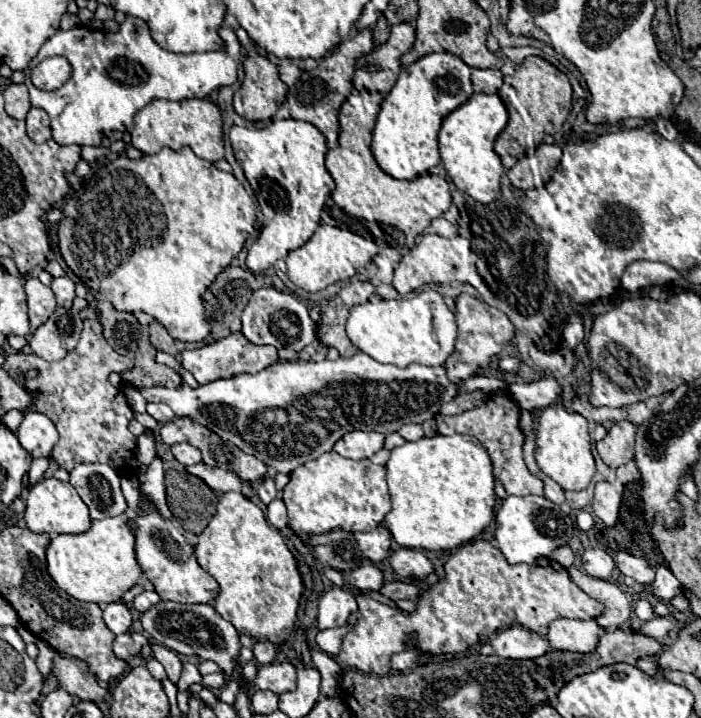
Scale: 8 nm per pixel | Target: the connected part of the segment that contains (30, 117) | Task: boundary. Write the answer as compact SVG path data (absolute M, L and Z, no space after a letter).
M31 108L27 114L27 134L35 142L45 142L51 138L51 126L49 116L43 108Z

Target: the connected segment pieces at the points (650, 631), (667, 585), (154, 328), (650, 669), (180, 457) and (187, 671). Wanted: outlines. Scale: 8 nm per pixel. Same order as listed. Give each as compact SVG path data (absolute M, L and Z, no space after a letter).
M655 616L653 620L649 620L649 622L645 622L641 628L637 628L635 632L637 634L643 634L643 636L649 636L649 638L665 638L665 636L669 636L669 632L673 630L673 624L671 624L671 620L669 618L659 618L659 616Z
M659 566L659 568L657 568L657 576L655 576L651 588L653 588L653 594L655 594L659 600L663 600L663 602L669 602L673 596L677 596L677 594L681 592L679 580L677 580L677 578L673 576L673 572L671 572L669 568L665 568L665 566Z
M151 322L151 324L149 324L149 334L151 334L153 346L155 346L157 350L161 350L161 352L167 352L167 354L177 356L179 352L183 352L185 348L189 348L189 344L171 338L169 332L167 332L159 322Z
M643 656L641 660L637 660L637 668L649 676L659 676L659 666L655 666L653 658L649 658L649 656Z
M175 444L175 446L171 446L171 452L177 458L177 462L181 462L183 466L201 462L201 452L191 444Z
M183 662L183 674L181 674L181 680L179 680L179 684L177 684L177 688L179 690L187 690L191 684L195 684L195 682L201 682L201 672L199 672L199 668L193 664L193 662Z

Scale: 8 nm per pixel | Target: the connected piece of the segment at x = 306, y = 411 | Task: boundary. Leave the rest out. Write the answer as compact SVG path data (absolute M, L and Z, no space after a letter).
M357 352L355 356L351 358L337 358L337 360L321 360L321 362L303 362L303 360L295 360L295 362L275 362L271 364L269 368L265 368L263 372L259 374L241 374L241 376L235 376L235 378L229 378L229 380L215 380L215 382L209 382L205 386L199 386L199 388L189 388L187 384L181 384L179 388L161 388L161 386L153 386L153 388L141 388L139 392L143 394L143 398L147 402L165 402L177 416L189 416L189 418L195 418L199 424L207 426L209 430L213 430L215 434L219 434L223 440L229 440L233 442L237 448L241 448L243 452L247 454L253 454L255 458L259 458L261 462L265 462L267 466L275 468L277 472L283 472L283 474L289 474L293 472L295 468L299 468L301 464L309 462L309 460L317 460L321 454L325 452L331 452L333 450L333 444L345 436L347 432L353 432L353 430L375 430L375 432L381 432L381 434L389 434L389 432L397 432L403 424L409 424L409 422L415 422L415 424L421 424L433 416L439 414L439 408L441 408L441 400L443 402L449 402L457 396L461 388L461 382L451 382L447 378L447 372L443 366L421 366L421 364L409 364L407 368L397 368L397 366L391 366L391 364L379 364L375 362L371 356L367 356L365 352Z

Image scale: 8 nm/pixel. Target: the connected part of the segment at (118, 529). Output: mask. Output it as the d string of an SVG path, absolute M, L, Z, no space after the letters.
M121 476L121 488L125 492L129 508L115 518L95 520L89 532L83 534L57 534L47 548L47 572L59 590L67 592L75 600L95 602L105 608L111 602L119 602L121 596L133 588L143 572L135 558L135 536L127 526L129 518L137 516L139 480L135 476Z

